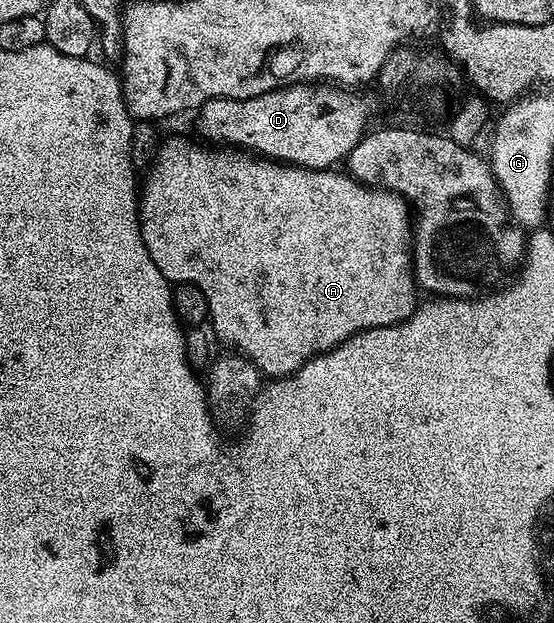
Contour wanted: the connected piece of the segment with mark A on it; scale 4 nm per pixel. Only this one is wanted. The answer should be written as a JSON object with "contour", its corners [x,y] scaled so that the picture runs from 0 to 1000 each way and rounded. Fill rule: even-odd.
{"contour":[[[300,218],[291,228],[291,241],[276,263],[269,266],[251,303],[251,340],[255,343],[255,376],[258,390],[280,416],[280,429],[309,454],[350,457],[366,467],[377,494],[375,520],[381,535],[406,557],[419,557],[435,571],[453,579],[462,592],[486,608],[522,604],[547,583],[578,567],[597,563],[619,552],[639,535],[657,528],[682,528],[700,522],[718,522],[751,499],[756,459],[745,448],[745,369],[742,331],[729,316],[702,303],[659,297],[632,284],[628,276],[608,278],[599,271],[549,271],[538,265],[511,265],[505,258],[487,258],[426,236],[379,236],[375,231],[354,233],[334,220]]]}

